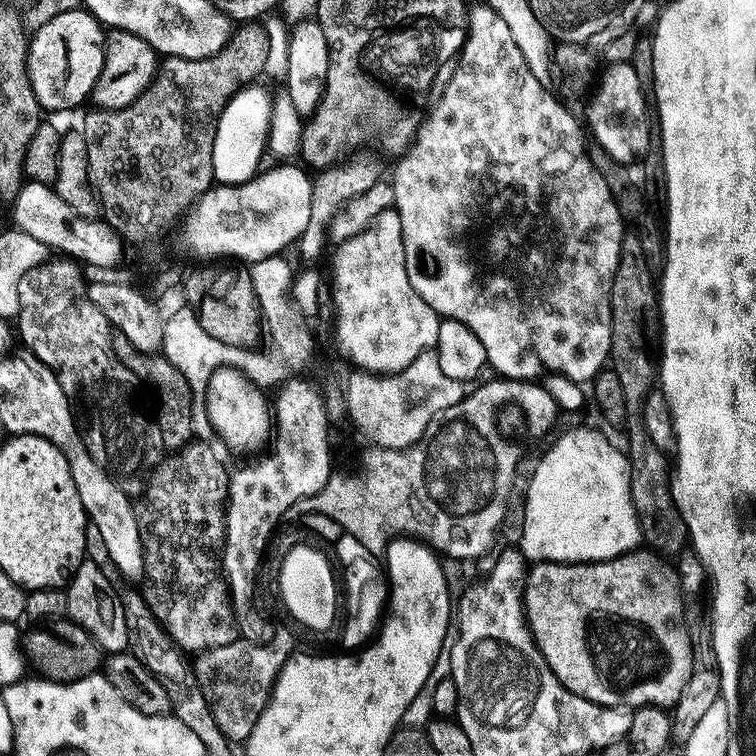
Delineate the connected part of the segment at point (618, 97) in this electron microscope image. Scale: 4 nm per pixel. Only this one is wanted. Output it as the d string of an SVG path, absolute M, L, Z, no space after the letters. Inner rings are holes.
M631 63L612 64L605 70L604 77L602 76L603 72L591 93L593 96L588 104L586 128L591 139L593 136L592 140L604 148L610 159L628 166L631 165L631 160L639 161L650 147L648 141L650 104L642 94L642 86L638 86L638 74L634 74Z

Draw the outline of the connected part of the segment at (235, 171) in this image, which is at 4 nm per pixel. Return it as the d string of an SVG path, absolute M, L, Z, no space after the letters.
M245 86L235 92L222 110L214 134L212 174L221 185L246 183L257 175L260 159L266 156L268 127L272 122L273 97L264 88Z

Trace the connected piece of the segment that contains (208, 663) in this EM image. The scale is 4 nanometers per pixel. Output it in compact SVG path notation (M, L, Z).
M280 628L271 633L267 642L245 642L237 638L232 644L218 646L195 657L198 686L214 714L214 722L218 722L222 734L229 740L247 741L262 710L266 710L282 666L293 652L291 630Z

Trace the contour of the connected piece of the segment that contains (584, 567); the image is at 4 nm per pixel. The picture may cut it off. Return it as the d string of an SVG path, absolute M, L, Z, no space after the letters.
M633 550L625 556L616 556L613 560L594 560L579 564L561 564L558 560L536 562L527 569L524 577L522 605L533 642L544 655L545 662L558 678L558 682L562 682L562 686L566 686L566 690L570 690L574 695L586 698L595 704L627 706L633 710L642 708L646 704L672 706L682 694L682 686L686 684L692 673L692 640L688 636L687 628L684 627L686 600L680 590L680 577L675 569L670 570L666 565L659 564L664 562L657 559L651 551L640 551Z

